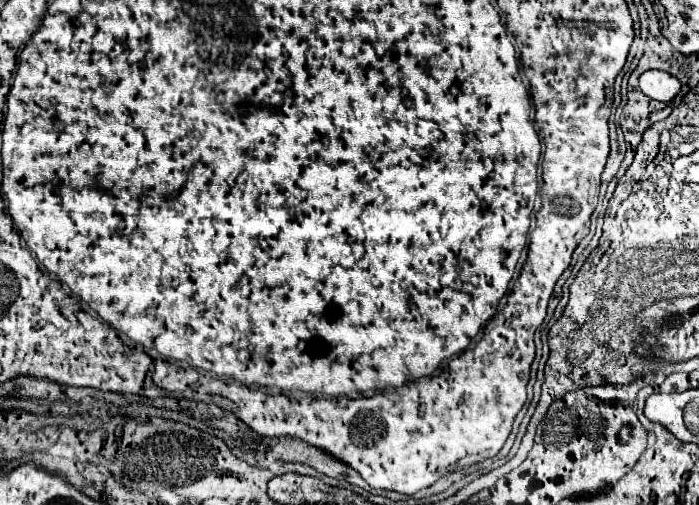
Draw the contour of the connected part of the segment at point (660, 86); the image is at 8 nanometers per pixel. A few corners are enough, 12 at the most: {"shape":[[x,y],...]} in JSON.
{"shape":[[665,71],[640,76],[640,88],[654,100],[670,102],[680,82]]}

